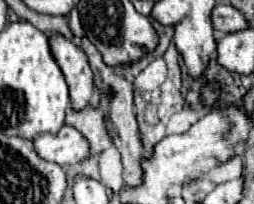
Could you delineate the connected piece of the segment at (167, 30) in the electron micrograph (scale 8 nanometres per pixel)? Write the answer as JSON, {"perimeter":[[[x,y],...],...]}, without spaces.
{"perimeter":[[[149,17],[149,19],[151,19],[153,27],[155,27],[157,33],[159,33],[159,45],[157,45],[155,53],[145,55],[141,61],[133,63],[131,67],[109,67],[109,65],[103,63],[101,53],[95,49],[95,45],[93,45],[87,37],[81,37],[81,41],[79,41],[79,45],[81,45],[81,49],[85,51],[85,55],[87,55],[87,59],[89,59],[89,65],[91,65],[91,69],[93,69],[93,73],[95,73],[95,85],[97,85],[97,91],[99,91],[99,95],[101,95],[101,109],[103,109],[103,113],[105,113],[105,123],[107,123],[107,129],[111,131],[113,143],[115,143],[115,147],[119,149],[119,153],[121,153],[121,157],[123,157],[123,179],[125,179],[127,185],[139,185],[139,183],[141,183],[141,175],[143,175],[141,165],[139,165],[139,161],[141,161],[141,157],[143,157],[143,143],[141,143],[139,127],[137,127],[137,119],[135,119],[131,81],[133,81],[133,77],[135,77],[141,69],[147,67],[147,63],[151,63],[155,57],[161,57],[161,55],[165,53],[167,45],[171,43],[171,39],[173,39],[173,27],[161,25],[161,23],[159,23],[157,19],[153,19],[153,17]]]}

